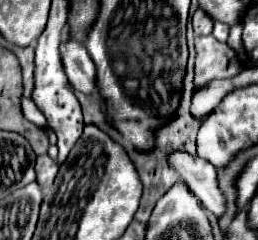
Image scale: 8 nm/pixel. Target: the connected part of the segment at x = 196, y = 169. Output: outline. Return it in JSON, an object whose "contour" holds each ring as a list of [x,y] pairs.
{"contour":[[[176,150],[170,152],[168,166],[172,166],[184,182],[188,182],[188,188],[204,202],[208,210],[214,212],[214,216],[224,212],[224,198],[216,186],[216,168],[210,162],[204,162],[198,154],[184,154]]]}

